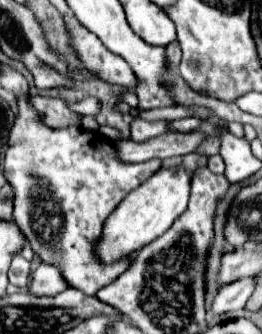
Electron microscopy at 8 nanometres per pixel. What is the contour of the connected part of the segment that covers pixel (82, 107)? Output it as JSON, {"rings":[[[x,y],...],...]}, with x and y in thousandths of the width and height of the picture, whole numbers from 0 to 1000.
{"rings":[[[324,293],[324,299],[302,305],[302,311],[263,311],[263,323],[286,329],[286,335],[313,350],[370,344],[382,320],[385,311],[378,311],[378,299],[363,299],[363,293]]]}

